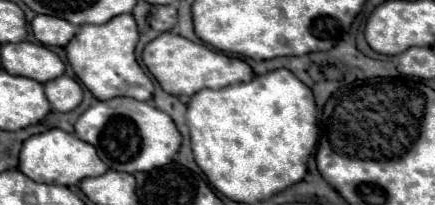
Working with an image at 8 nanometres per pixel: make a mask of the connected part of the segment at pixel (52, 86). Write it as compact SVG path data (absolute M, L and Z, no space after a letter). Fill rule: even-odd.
M63 74L45 84L45 96L57 112L69 112L81 104L83 90L73 78Z

